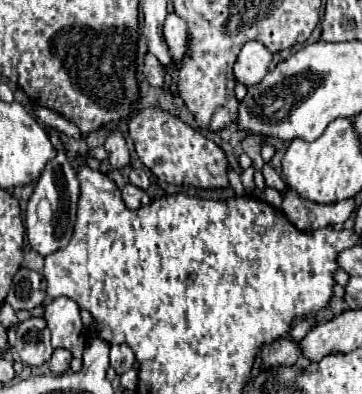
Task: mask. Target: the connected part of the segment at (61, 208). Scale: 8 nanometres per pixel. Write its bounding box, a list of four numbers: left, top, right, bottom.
[25,150,79,258]

